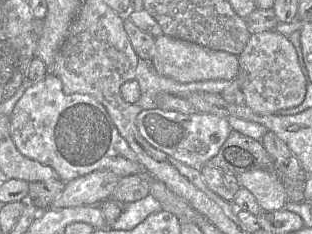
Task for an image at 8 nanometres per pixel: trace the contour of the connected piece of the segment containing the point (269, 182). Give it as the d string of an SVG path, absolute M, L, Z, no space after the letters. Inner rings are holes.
M256 169L236 176L240 187L249 190L262 211L282 210L287 194L279 179L272 173Z

